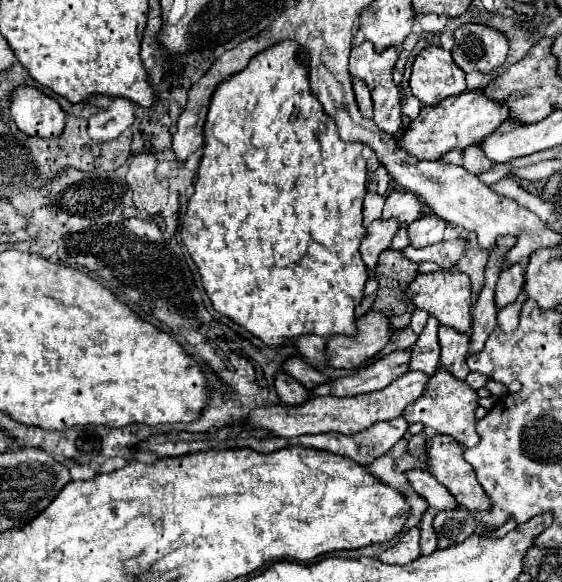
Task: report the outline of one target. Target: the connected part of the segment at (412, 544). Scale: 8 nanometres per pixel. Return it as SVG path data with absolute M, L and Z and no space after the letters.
M411 527L397 545L393 545L391 549L383 551L377 559L383 563L397 563L397 565L405 565L409 561L415 561L419 557L419 529Z

